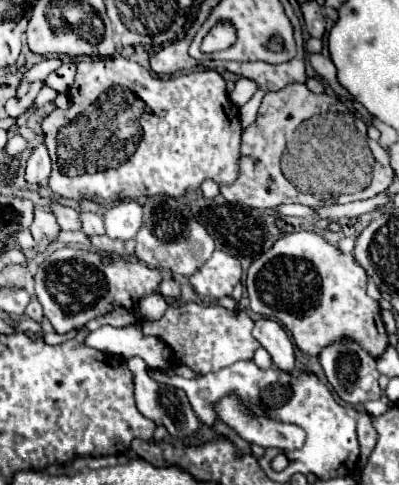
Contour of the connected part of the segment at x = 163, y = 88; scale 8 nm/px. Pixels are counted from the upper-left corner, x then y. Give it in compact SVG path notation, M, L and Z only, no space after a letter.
M124 57L80 59L76 67L78 67L78 71L76 71L74 85L68 91L70 109L68 111L54 109L42 123L42 125L64 125L62 129L56 131L54 139L50 139L50 135L46 135L46 145L48 145L48 151L50 151L50 157L52 157L52 177L48 181L48 187L56 197L74 199L74 201L90 199L90 201L96 201L96 203L104 205L104 203L112 203L112 201L118 201L118 199L136 199L136 197L142 197L142 195L148 195L148 197L150 195L182 197L188 191L198 189L202 185L202 181L206 181L206 179L212 179L218 185L232 185L238 179L242 127L240 127L240 119L238 119L238 109L234 109L234 105L228 99L226 81L216 71L196 71L196 73L190 73L190 75L156 77L148 69L144 69L138 63L134 63L130 59L124 59Z

